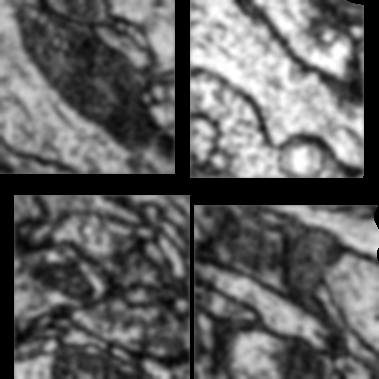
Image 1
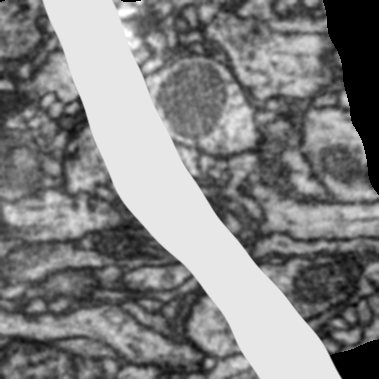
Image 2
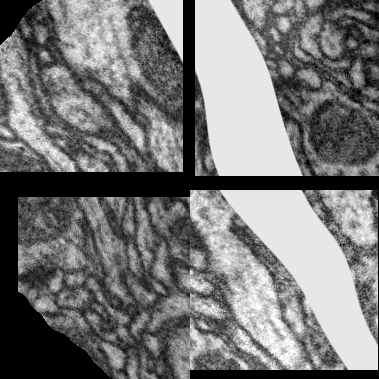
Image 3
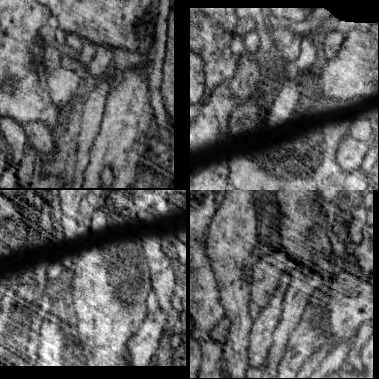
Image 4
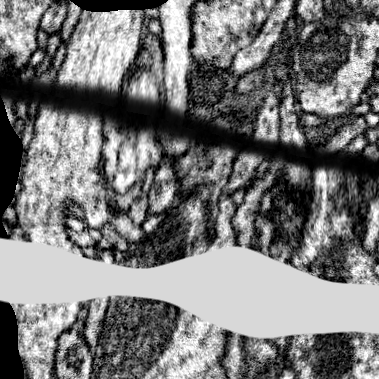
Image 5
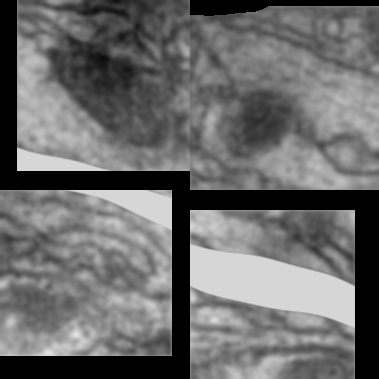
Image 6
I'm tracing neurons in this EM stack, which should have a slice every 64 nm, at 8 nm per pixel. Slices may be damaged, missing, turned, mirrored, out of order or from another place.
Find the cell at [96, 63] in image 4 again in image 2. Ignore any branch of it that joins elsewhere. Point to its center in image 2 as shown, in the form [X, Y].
[54, 168]

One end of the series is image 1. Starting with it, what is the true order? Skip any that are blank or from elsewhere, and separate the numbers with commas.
1, 5, 6, 3, 2, 4

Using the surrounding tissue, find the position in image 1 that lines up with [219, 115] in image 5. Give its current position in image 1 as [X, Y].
[273, 250]

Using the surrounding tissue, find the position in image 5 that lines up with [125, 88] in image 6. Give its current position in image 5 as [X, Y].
[127, 327]

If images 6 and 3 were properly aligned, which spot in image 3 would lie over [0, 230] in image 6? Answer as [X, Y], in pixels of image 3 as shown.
[37, 105]

